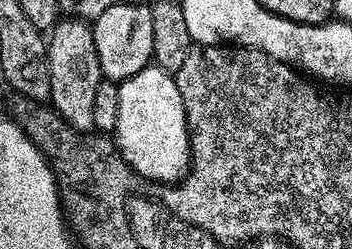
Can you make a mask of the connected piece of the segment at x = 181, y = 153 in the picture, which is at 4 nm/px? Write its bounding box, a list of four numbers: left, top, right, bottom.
[112,64,192,184]

